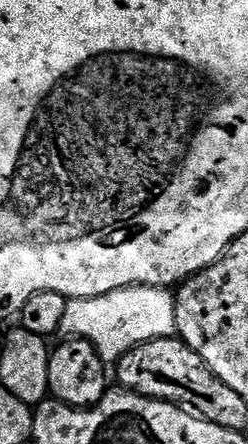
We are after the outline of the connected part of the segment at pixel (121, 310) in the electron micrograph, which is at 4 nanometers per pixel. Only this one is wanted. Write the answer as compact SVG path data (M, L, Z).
M126 286L102 296L73 298L62 312L60 330L68 338L86 340L106 364L115 364L138 344L176 334L176 296L163 286Z

